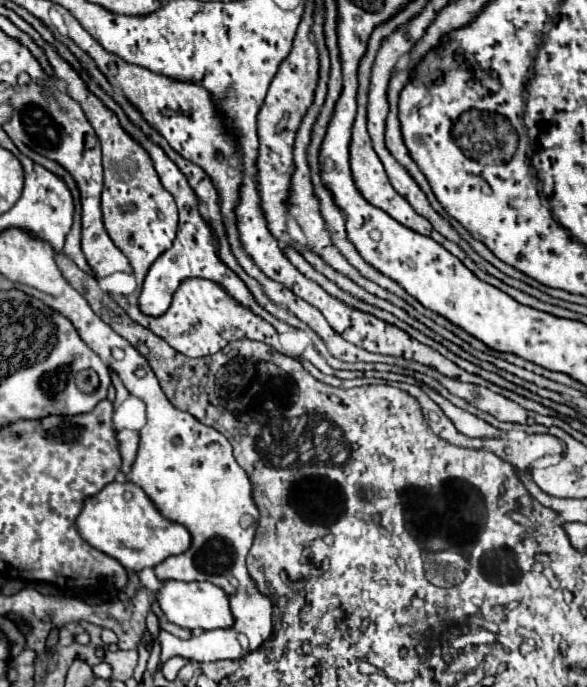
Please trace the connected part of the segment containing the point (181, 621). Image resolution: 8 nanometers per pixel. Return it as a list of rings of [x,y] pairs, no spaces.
[[[162,581],[162,587],[156,591],[156,601],[160,605],[160,609],[164,611],[166,619],[178,627],[184,629],[226,629],[234,625],[234,617],[230,613],[230,605],[228,605],[228,597],[226,593],[204,581],[204,583],[182,583],[182,581]]]

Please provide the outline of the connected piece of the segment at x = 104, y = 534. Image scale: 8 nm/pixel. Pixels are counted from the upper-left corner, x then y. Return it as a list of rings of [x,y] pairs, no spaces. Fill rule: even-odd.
[[[112,481],[98,495],[84,499],[84,507],[76,517],[76,529],[86,543],[114,557],[126,569],[132,571],[156,567],[166,557],[184,553],[192,543],[188,529],[164,519],[160,511],[152,505],[152,501],[146,497],[146,493],[130,481]]]

